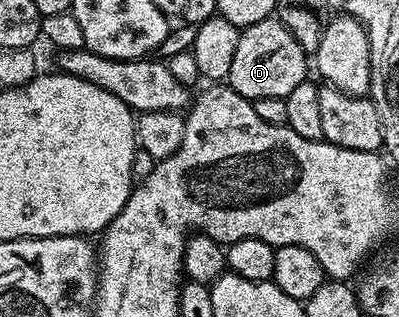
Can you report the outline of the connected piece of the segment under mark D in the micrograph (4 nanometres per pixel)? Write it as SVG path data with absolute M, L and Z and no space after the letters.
M270 17L258 24L250 24L241 29L238 48L234 51L234 61L230 64L230 72L226 82L234 92L238 92L242 97L249 100L265 98L266 96L284 98L290 92L294 92L294 88L298 88L298 84L305 82L309 77L308 70L310 74L309 55L305 54L298 42L294 40L294 36L279 20Z

